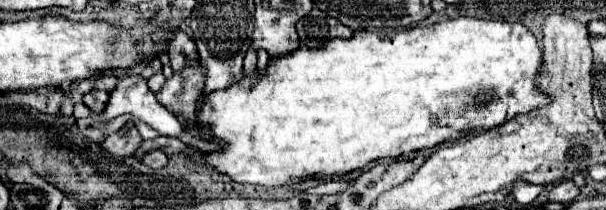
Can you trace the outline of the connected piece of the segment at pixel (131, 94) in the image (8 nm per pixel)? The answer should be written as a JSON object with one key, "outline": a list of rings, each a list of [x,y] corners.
{"outline":[[[137,74],[119,78],[113,92],[109,92],[105,110],[101,114],[95,114],[95,118],[99,122],[109,122],[121,114],[129,114],[131,118],[149,124],[163,136],[177,136],[183,132],[179,120],[157,102],[155,94],[147,86],[147,80]]]}

